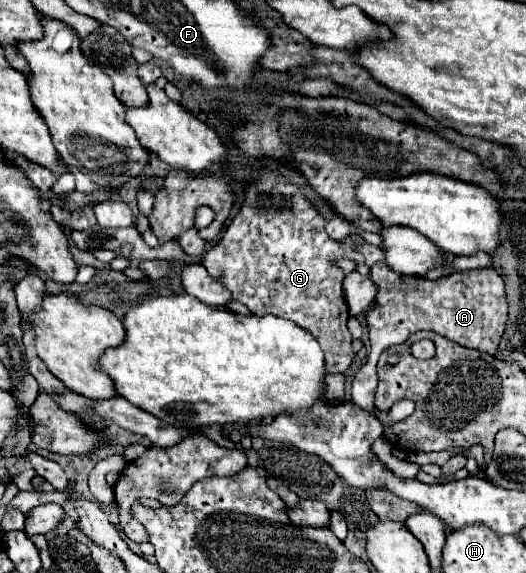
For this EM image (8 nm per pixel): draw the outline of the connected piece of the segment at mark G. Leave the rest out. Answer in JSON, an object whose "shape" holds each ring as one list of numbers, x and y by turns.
{"shape":[[262,171,260,179,248,185,240,213,224,231,222,241,204,255,202,265,214,279,226,285,234,301,244,303,254,315,276,315,310,331,324,351,326,373,344,373,354,359,352,337,346,327,350,313,342,293,344,273,330,263,330,257,342,257,344,253,340,243,328,237,324,225,326,219,300,195,296,185,282,183,272,171]]}

